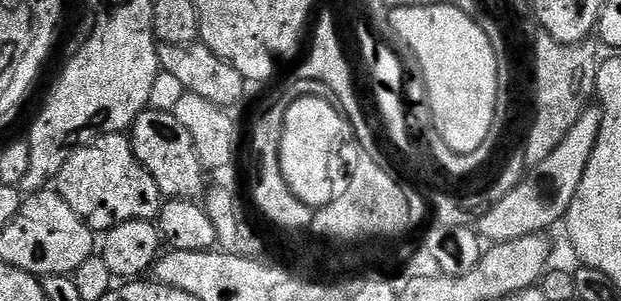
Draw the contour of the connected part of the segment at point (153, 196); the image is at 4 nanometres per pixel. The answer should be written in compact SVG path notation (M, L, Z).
M105 133L96 141L74 149L67 163L63 163L63 171L59 171L55 192L94 231L108 231L128 221L156 222L163 204L155 179L139 163L132 140L125 133Z

